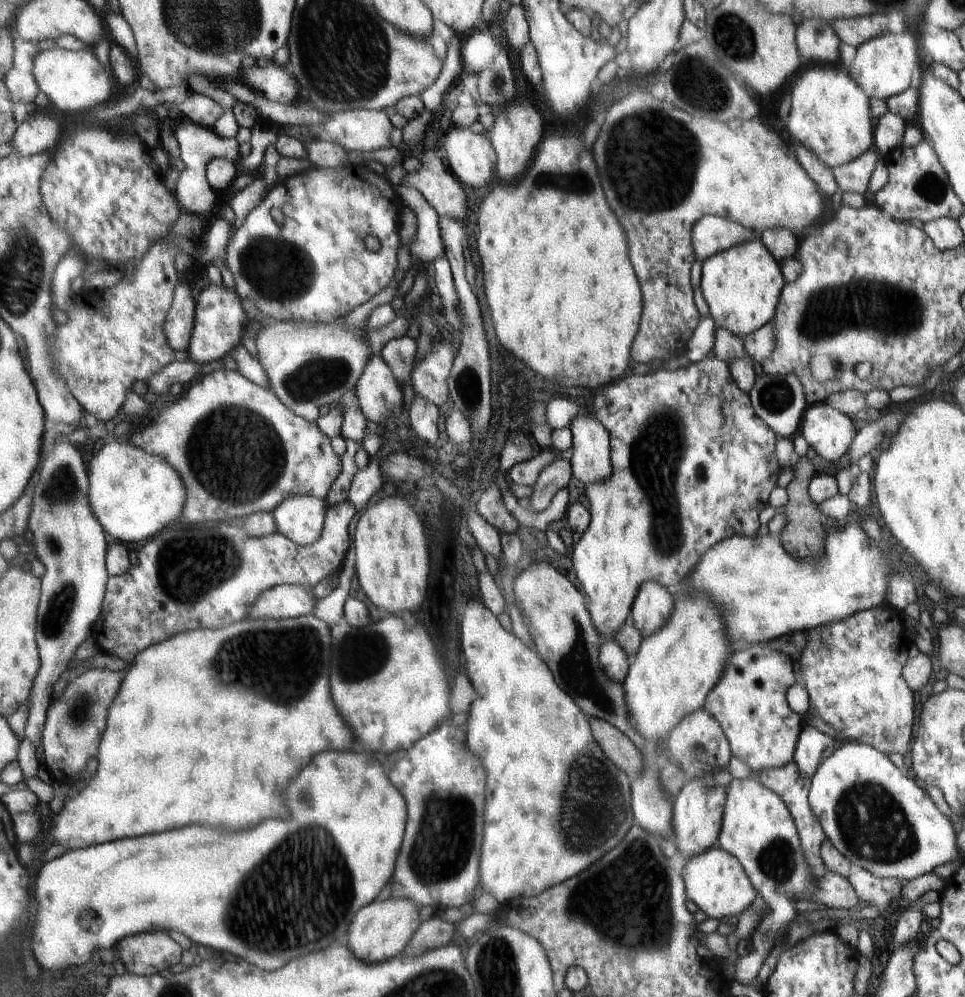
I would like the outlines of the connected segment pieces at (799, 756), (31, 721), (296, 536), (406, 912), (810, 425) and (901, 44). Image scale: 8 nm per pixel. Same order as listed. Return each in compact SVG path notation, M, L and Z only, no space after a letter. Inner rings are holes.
M809 724L806 726L805 731L801 732L801 742L792 761L802 778L814 776L818 766L822 764L822 753L834 743L834 739L824 732Z
M68 437L56 443L42 468L29 524L36 534L40 558L48 566L48 574L43 576L43 597L37 628L43 665L33 688L26 728L26 738L38 746L43 745L58 680L71 668L70 662L78 648L92 636L96 623L101 619L109 590L111 574L107 560L112 541L90 500L88 463ZM38 496L42 496L42 500L38 500Z
M310 495L290 497L272 512L277 532L302 546L314 544L321 538L326 514L325 499Z
M402 899L374 901L357 912L348 930L346 946L349 946L355 957L366 963L383 963L398 957L410 944L410 940L422 924L419 911L415 903Z
M824 401L814 404L806 412L802 433L806 442L826 462L840 462L848 452L852 438L856 438L856 428L844 412L840 412Z
M886 32L874 39L867 40L856 48L855 58L845 69L870 98L886 100L900 95L910 87L914 66L916 66L914 38L905 32L902 34Z

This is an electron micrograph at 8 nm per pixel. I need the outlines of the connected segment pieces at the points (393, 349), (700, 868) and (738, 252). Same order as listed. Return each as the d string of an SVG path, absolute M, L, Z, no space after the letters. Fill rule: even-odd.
M407 335L392 339L382 349L381 356L389 364L404 392L404 384L409 380L417 360L417 341Z
M721 847L710 848L709 851L688 857L681 866L682 877L685 878L686 893L690 900L709 918L716 919L740 916L754 902L756 892L748 874L742 869L741 862L732 853Z
M757 237L704 260L700 286L716 327L744 337L773 321L786 283L781 264Z

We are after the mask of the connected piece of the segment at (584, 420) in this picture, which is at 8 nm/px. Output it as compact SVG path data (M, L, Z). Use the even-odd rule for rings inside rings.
M590 413L572 418L569 430L573 438L571 474L582 484L609 480L613 473L612 442L609 432Z

